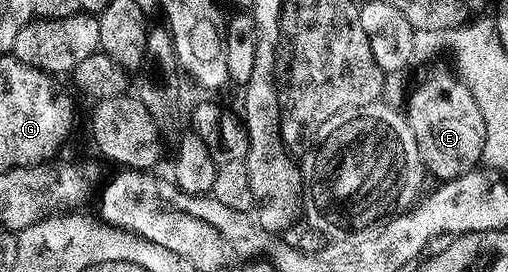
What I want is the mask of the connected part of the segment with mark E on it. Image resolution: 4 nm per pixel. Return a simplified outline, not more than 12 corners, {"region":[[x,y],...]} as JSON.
{"region":[[431,74],[403,109],[420,164],[441,181],[485,146],[465,82]]}

